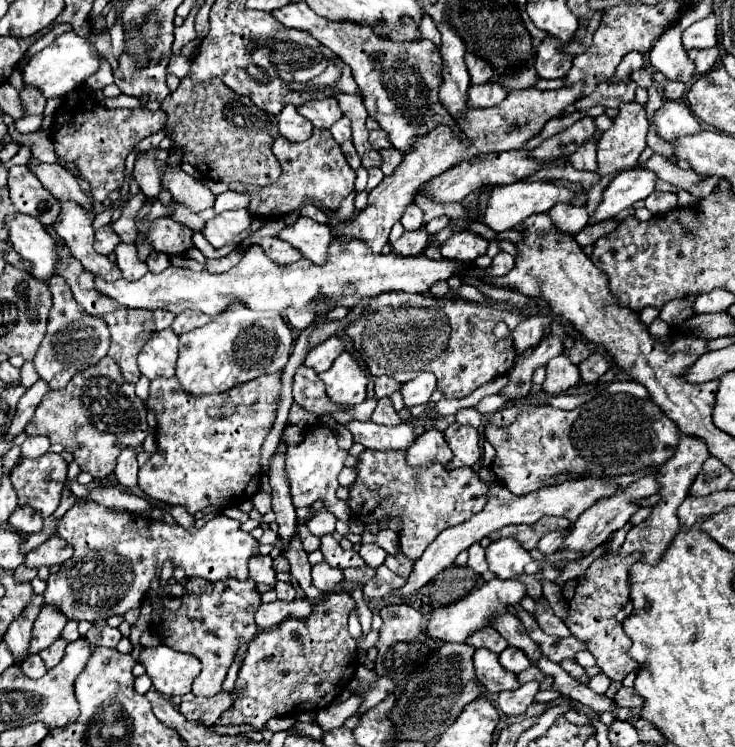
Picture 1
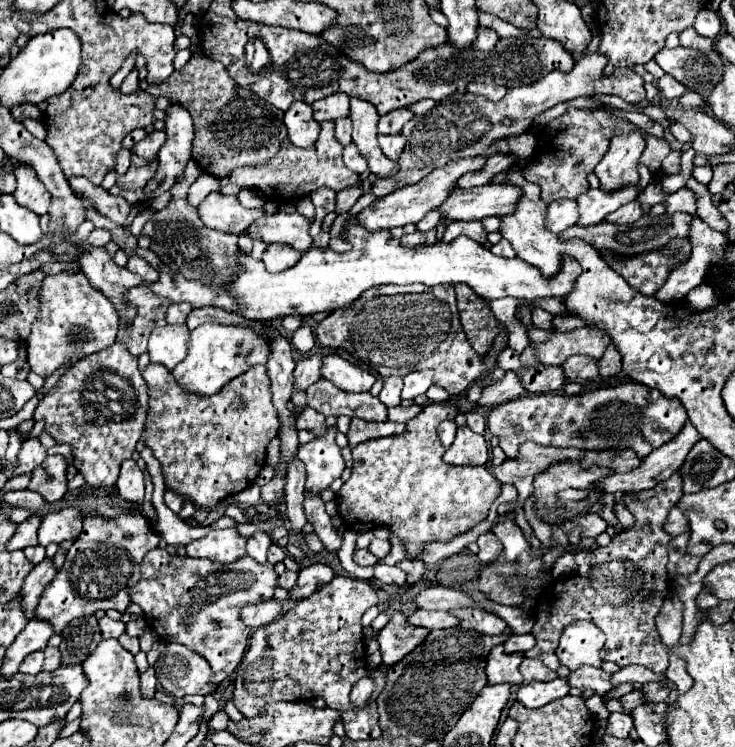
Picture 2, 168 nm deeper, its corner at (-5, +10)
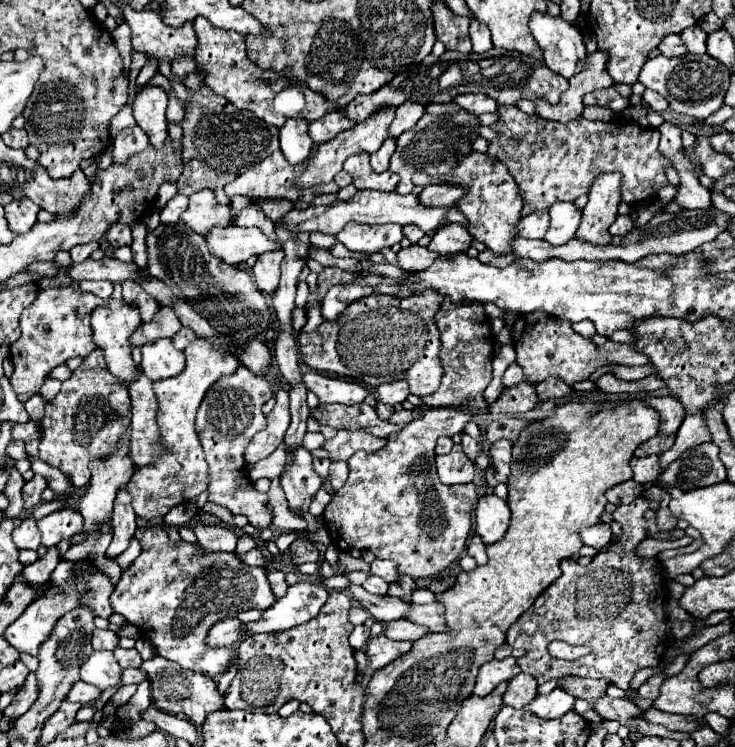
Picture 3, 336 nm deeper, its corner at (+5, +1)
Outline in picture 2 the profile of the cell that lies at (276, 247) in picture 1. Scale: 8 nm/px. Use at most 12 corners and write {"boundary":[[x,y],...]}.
{"boundary":[[282,242],[268,244],[262,260],[270,272],[282,272],[302,254]]}

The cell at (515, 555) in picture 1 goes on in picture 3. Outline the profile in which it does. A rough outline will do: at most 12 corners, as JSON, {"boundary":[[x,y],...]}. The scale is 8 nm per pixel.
{"boundary":[[494,493],[476,503],[476,533],[486,545],[500,541],[510,509]]}

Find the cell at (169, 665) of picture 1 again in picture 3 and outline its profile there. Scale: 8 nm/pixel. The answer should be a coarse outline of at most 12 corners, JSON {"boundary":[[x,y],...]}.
{"boundary":[[164,657],[140,665],[160,711],[202,725],[224,709],[216,683]]}

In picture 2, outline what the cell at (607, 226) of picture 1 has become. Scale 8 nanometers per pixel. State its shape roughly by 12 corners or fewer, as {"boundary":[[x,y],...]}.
{"boundary":[[624,204],[604,220],[612,224],[632,224],[642,216],[640,204]]}

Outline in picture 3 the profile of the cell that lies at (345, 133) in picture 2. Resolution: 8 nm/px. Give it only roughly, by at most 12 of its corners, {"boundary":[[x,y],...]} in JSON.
{"boundary":[[396,107],[322,143],[294,187],[330,183],[350,155],[378,151]]}

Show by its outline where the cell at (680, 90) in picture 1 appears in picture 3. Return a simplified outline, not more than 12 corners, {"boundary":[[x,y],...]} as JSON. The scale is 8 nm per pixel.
{"boundary":[[654,91],[642,95],[644,103],[656,111],[664,113],[668,101]]}

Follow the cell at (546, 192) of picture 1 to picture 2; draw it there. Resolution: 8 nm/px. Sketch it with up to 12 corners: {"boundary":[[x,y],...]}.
{"boundary":[[502,182],[448,196],[448,220],[510,216],[522,188]]}

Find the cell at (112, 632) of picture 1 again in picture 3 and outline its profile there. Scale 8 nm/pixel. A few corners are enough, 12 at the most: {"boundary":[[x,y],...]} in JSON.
{"boundary":[[96,629],[94,649],[116,649],[118,635],[110,629]]}

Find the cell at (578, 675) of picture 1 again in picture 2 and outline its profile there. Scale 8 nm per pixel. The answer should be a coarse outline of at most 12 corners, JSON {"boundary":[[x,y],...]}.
{"boundary":[[580,666],[568,676],[576,688],[592,688],[600,696],[612,686],[602,668]]}

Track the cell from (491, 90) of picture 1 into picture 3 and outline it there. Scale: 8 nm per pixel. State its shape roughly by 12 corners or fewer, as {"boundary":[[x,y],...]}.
{"boundary":[[484,93],[458,95],[460,107],[474,115],[494,113],[498,103]]}

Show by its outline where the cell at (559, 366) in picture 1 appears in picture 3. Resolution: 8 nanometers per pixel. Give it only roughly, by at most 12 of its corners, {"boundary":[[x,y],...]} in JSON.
{"boundary":[[534,383],[504,389],[492,415],[522,415],[538,405]]}

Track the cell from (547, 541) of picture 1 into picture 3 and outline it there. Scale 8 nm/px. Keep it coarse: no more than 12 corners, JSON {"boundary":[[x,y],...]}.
{"boundary":[[608,523],[586,527],[580,533],[584,545],[602,549],[610,543]]}

